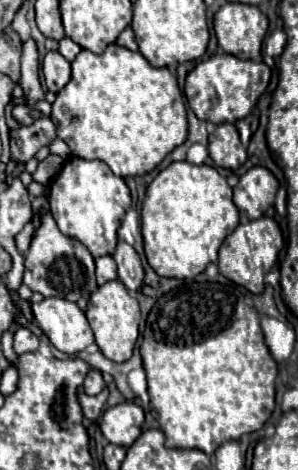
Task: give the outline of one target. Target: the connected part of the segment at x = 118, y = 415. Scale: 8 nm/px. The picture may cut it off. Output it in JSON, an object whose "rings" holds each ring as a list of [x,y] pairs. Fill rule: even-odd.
{"rings":[[[122,402],[102,414],[100,430],[112,444],[128,448],[142,434],[142,422],[142,408],[134,402]]]}

